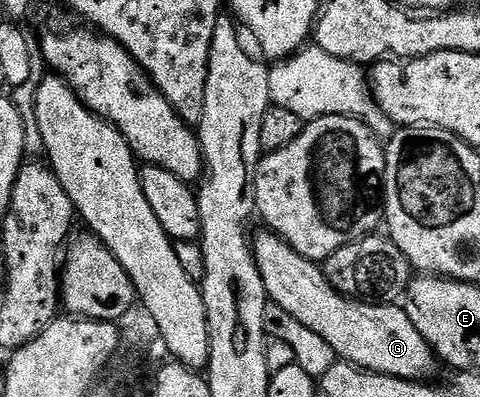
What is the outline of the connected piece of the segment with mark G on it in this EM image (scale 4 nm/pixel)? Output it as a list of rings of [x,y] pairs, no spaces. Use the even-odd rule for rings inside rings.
[[[271,231],[255,234],[252,241],[252,253],[256,256],[256,266],[262,275],[262,283],[268,292],[269,302],[282,307],[283,311],[298,319],[299,323],[314,331],[321,339],[326,339],[332,348],[333,353],[341,362],[355,365],[356,368],[364,370],[366,373],[381,373],[387,377],[397,377],[403,381],[420,381],[428,379],[438,366],[438,358],[432,349],[418,335],[418,327],[410,323],[410,315],[399,304],[378,305],[375,303],[365,303],[360,299],[346,297],[338,292],[331,283],[328,282],[327,275],[317,262],[306,259],[294,251],[294,247],[287,245],[282,238],[277,237]]]

